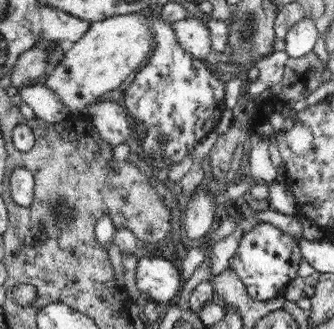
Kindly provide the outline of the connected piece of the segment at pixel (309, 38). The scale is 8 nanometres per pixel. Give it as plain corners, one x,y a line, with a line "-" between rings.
304,18
288,30
284,39
284,51
288,57
302,57
312,52
318,41
318,30
314,22
313,19

